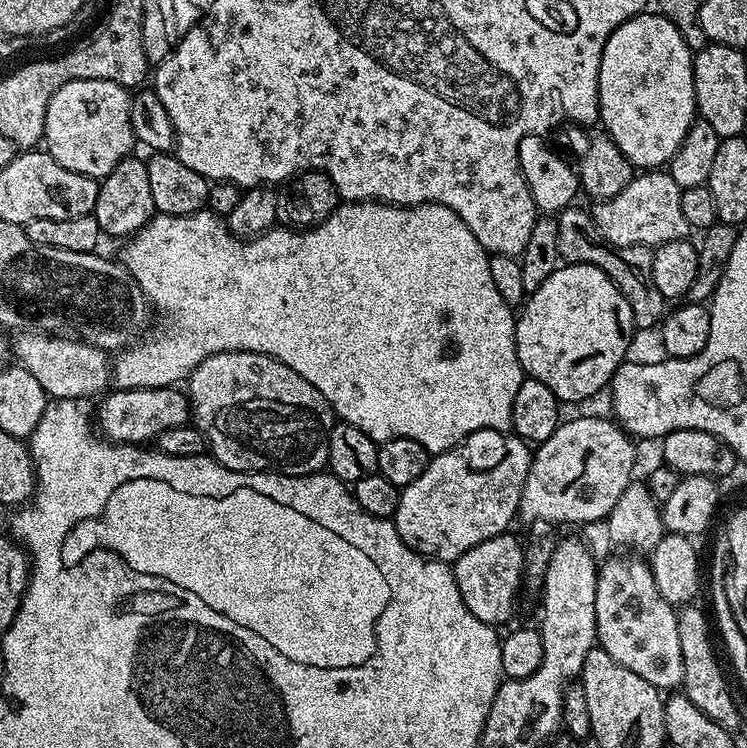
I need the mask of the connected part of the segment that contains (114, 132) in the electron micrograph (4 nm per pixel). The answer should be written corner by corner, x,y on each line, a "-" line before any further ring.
75,80
66,82
46,106
43,143
46,150
66,170
102,178
133,151
130,126
132,98
129,89
109,80

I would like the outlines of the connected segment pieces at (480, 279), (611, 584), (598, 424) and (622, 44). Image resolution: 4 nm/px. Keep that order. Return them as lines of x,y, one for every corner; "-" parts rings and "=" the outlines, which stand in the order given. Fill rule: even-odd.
354,200
351,202
341,203
340,207
334,210
334,214
330,214
330,218
326,218
321,224
315,228
306,228
303,230
293,230
288,226
275,226
268,231
262,233
258,238
241,239
228,228
227,223
216,213
210,211
198,211
194,214
182,214
181,216
161,216
159,214
152,217
146,226
142,226
136,232
135,236
127,241
128,244
124,248
124,257
122,263
124,268
138,282
138,286
144,292
145,298
153,309
156,308
160,312
164,312
164,318
168,324
168,328
160,332
149,331
147,335
131,345
130,350
124,350
115,357
114,360
114,384
116,388
171,388
179,385
181,382
187,381
200,363
212,356
215,352
267,352
269,356
273,356
276,360
282,360
286,366
295,368
301,376
306,376
311,384
314,384
322,394
322,398
326,398
326,402
331,406
333,413
340,414
340,411
348,412
365,412
368,416
392,416
392,436
409,436
414,438
425,448
430,454
437,452
445,452
456,445
461,445
468,435
474,434
475,431
489,428
500,432
508,432
512,426
512,415
514,414
514,398
518,395
518,386
522,386
522,382
526,378
526,373
518,362
518,350
516,349
516,316
514,308
507,305
502,300
502,295
498,294
498,289
494,286
493,277
490,275
489,253
485,252
484,247
478,242
478,238
474,238
474,234
470,230
470,226
466,226
466,222
462,222
462,218
458,218
458,214
454,214
454,210
450,210
441,204
421,204
418,208
398,208
380,203
379,200
=
616,554
599,565
594,594
596,642
614,662
634,670
655,688
676,690
684,683
682,646
678,643
678,612
654,586
652,565
636,554
=
576,416
573,420
565,419
554,430
554,434
550,434
550,438
546,438
546,442
535,445
532,452
532,465
529,468
529,474
526,476
525,485
522,486
522,494
520,500
519,519
524,519
526,523
532,524
535,520
541,520
544,524
592,524
595,520
600,522
607,521
608,516
614,510
614,502
618,502
618,498
622,498
622,494
626,490
628,484
633,483
634,476
632,471
636,468
636,448
633,437
629,436
615,419
607,418
603,420
600,416
=
641,14
630,18
610,34
602,50
598,74
599,123
604,124
603,131
615,142
618,150
626,154
636,170
663,169
678,150
678,146
682,146
686,130
690,130
690,126
698,118
692,69
693,49
686,46
682,34
678,34
678,30
665,16
648,15

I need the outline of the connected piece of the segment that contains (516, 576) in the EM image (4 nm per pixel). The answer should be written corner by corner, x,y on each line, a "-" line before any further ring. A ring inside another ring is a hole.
503,534
479,542
451,565
453,581
458,582
460,600
466,602
469,616
478,618
483,624
499,626
506,623
516,608
520,584
522,588
525,583
524,548
510,535

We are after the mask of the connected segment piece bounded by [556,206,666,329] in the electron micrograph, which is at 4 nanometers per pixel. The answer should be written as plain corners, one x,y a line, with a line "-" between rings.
579,206
562,209
556,216
556,225
558,226
558,250
560,251
561,261
564,264
589,264
598,270
602,270
611,278
614,286
618,286
618,290
626,298
626,302
630,302
632,323
637,329
652,327
652,329
655,329
663,321
666,315
666,301
664,295
658,290
658,286
654,286
653,249
643,248
640,244
638,246
614,246
600,235
591,215
587,211
583,212

